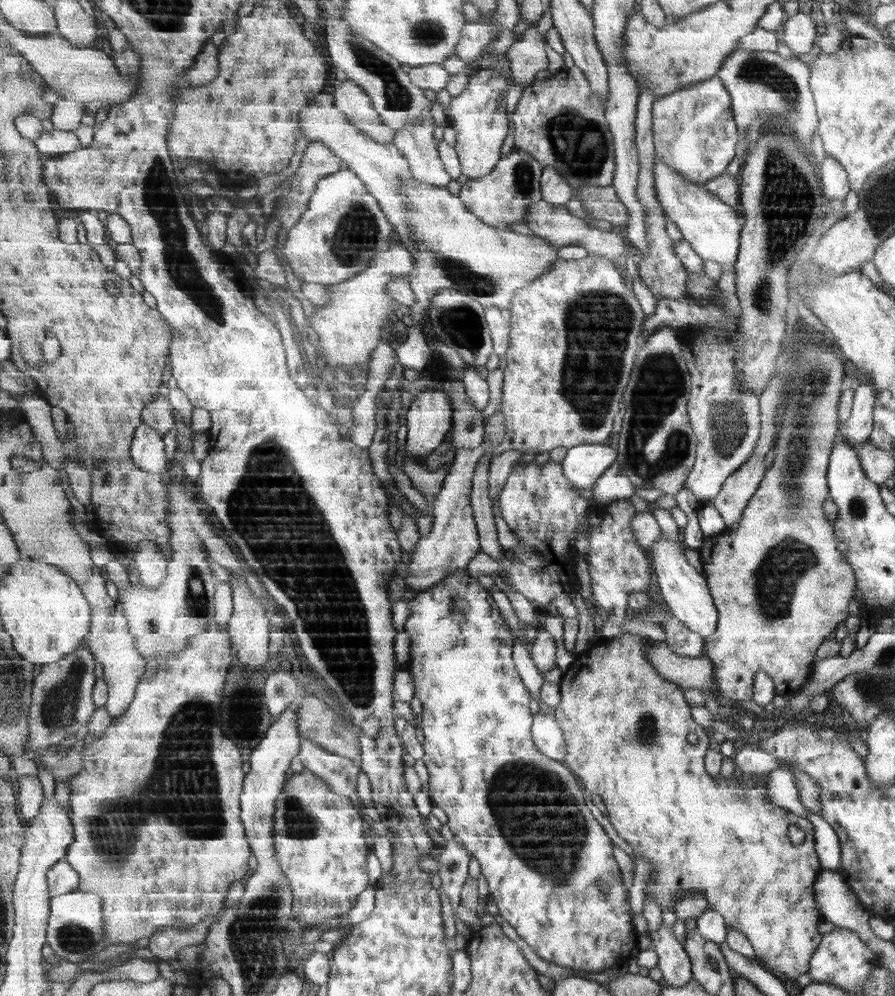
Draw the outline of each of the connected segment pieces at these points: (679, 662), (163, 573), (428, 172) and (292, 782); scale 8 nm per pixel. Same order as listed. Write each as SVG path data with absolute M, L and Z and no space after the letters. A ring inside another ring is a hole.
M648 641L648 657L660 675L678 684L682 689L697 688L705 693L710 690L714 668L709 658L679 656L671 650L666 641Z
M146 540L134 549L133 566L139 572L142 585L158 589L167 579L170 558L162 551L159 543Z
M431 113L425 115L412 127L396 131L394 143L410 161L414 177L425 184L446 187L452 182L449 172L445 170L443 160L437 150L435 139L435 120Z
M305 768L300 773L293 774L286 782L278 797L277 806L274 824L275 850L294 892L293 918L301 924L311 926L339 920L341 914L348 914L355 906L357 896L369 888L368 856L372 849L370 839L365 839L363 834L365 830L359 810L353 807L347 795L333 792L326 780Z

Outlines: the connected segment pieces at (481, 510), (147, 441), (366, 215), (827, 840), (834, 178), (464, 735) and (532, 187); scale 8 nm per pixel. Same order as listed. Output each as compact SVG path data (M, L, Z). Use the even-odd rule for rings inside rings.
M485 434L484 443L487 446L487 451L483 452L483 457L481 457L481 461L479 461L477 469L475 469L470 499L478 533L480 534L482 551L498 561L504 557L505 550L499 544L495 516L493 515L493 502L491 502L491 496L489 496L489 470L491 460L493 460L493 449L495 445L489 441L487 434Z
M145 423L137 428L131 455L138 468L155 475L163 475L174 468L173 463L167 460L162 433Z
M345 167L318 182L317 190L310 200L309 210L303 213L294 227L287 233L287 239L280 252L285 256L295 276L307 283L336 285L349 280L369 268L376 254L389 250L396 238L394 226L379 206L379 201L369 192L358 174Z
M809 812L804 817L812 824L814 851L820 868L839 873L840 848L837 835L821 816Z
M825 154L820 167L817 168L817 179L825 200L829 198L829 204L831 204L831 200L833 200L831 205L835 205L835 200L837 200L837 204L843 201L849 185L846 172L837 160Z
M466 569L451 572L449 577L435 584L433 588L417 591L413 599L408 602L410 614L405 623L405 632L409 634L410 660L403 666L411 673L415 683L415 694L423 706L422 722L420 726L424 732L425 756L422 758L429 772L429 791L436 806L439 806L448 817L448 826L462 845L480 864L481 873L488 882L489 895L498 907L499 915L505 918L523 941L541 960L554 962L575 971L585 973L601 973L606 968L613 968L632 958L631 952L638 947L638 934L633 927L633 918L629 914L627 904L627 889L623 886L621 870L614 855L614 845L603 826L595 820L591 810L585 804L581 781L574 772L558 760L551 760L545 756L534 741L534 715L531 714L529 702L532 694L517 672L514 661L515 636L511 634L506 620L495 604L491 590L481 586L477 578L473 578ZM601 884L607 884L608 891L603 892Z
M514 149L503 157L494 171L480 179L468 179L462 186L460 199L481 220L495 228L510 230L511 222L526 222L527 211L533 203L543 200L542 174L545 167L531 153Z

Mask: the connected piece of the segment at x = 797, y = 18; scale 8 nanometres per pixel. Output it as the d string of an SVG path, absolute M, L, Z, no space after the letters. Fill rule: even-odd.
M804 13L786 18L780 29L779 40L790 49L793 56L808 54L815 38L815 24Z

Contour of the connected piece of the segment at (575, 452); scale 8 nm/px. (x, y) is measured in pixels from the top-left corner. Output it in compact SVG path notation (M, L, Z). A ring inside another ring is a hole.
M581 444L568 450L562 463L567 479L581 490L590 490L618 460L618 450L605 444Z

